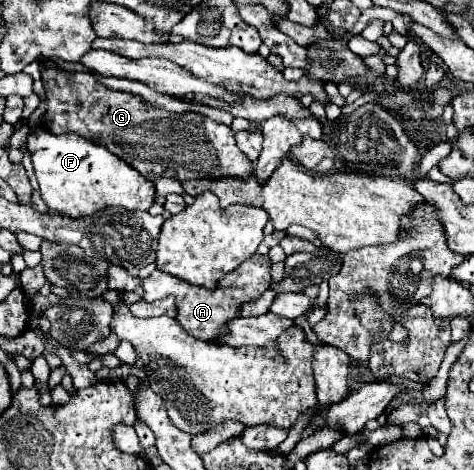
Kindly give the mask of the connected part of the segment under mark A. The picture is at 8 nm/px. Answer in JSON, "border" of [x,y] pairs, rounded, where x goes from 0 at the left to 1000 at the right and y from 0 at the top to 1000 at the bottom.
{"border":[[[538,540],[525,553],[517,553],[496,579],[475,587],[454,617],[407,609],[382,591],[369,591],[340,574],[327,574],[314,591],[302,596],[302,617],[306,617],[302,638],[327,643],[348,630],[369,630],[369,647],[373,647],[373,664],[378,664],[373,685],[382,689],[382,698],[390,698],[403,715],[424,719],[424,723],[462,723],[466,715],[475,715],[483,681],[504,672],[508,651],[530,638],[542,638],[572,609],[568,566],[572,566],[568,545]]]}

